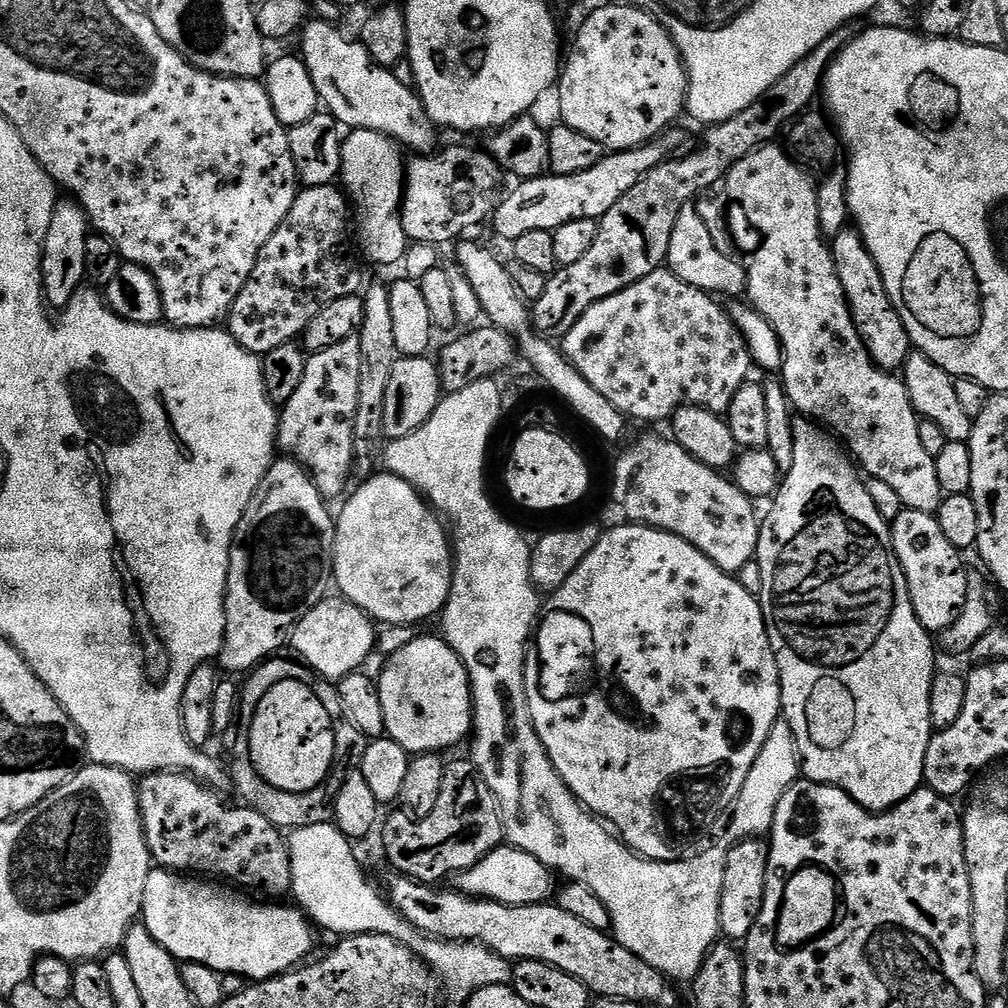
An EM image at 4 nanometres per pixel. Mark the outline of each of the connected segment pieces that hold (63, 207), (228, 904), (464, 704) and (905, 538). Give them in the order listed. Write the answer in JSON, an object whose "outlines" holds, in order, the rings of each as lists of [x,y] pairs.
{"outlines":[[[[67,202],[57,203],[52,209],[50,230],[44,239],[44,249],[40,259],[40,273],[44,298],[49,309],[63,310],[74,298],[76,292],[81,291],[85,283],[88,270],[88,245],[90,243],[90,225],[88,217],[80,209],[79,204]]],[[[154,870],[146,878],[142,923],[150,930],[152,937],[169,954],[175,956],[177,961],[205,964],[215,972],[231,974],[233,977],[245,976],[245,981],[259,982],[287,972],[313,955],[311,952],[314,928],[303,911],[295,907],[279,908],[276,904],[279,903],[257,902],[231,887],[221,886],[216,882],[205,882],[200,878],[181,878],[174,872]]],[[[417,635],[416,640],[389,655],[384,673],[378,676],[382,718],[387,739],[398,742],[409,754],[440,754],[469,739],[474,728],[472,715],[472,680],[460,655],[439,635]]],[[[905,508],[898,514],[898,518],[891,521],[892,549],[902,566],[902,574],[906,574],[906,586],[910,594],[910,602],[914,606],[914,614],[918,614],[918,622],[928,629],[929,633],[939,634],[951,627],[952,623],[962,614],[962,608],[966,606],[966,594],[968,593],[968,581],[970,573],[964,569],[964,560],[961,549],[955,548],[942,534],[942,526],[938,526],[935,515],[931,512]]]]}

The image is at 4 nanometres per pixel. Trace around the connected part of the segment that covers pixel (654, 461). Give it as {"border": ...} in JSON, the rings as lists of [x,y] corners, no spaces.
{"border":[[[669,438],[665,443],[657,443],[657,440],[647,440],[636,447],[633,461],[638,462],[636,469],[639,471],[638,482],[634,490],[623,493],[624,506],[622,512],[626,517],[647,520],[650,528],[661,528],[663,532],[674,534],[686,542],[690,542],[714,566],[729,574],[737,574],[751,560],[756,558],[756,547],[760,537],[761,521],[756,520],[754,501],[731,479],[726,480],[725,475],[718,474],[715,468],[705,468],[704,464],[698,462],[675,439]]]}

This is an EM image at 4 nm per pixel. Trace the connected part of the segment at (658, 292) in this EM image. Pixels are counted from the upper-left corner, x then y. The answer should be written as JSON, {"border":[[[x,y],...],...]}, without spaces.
{"border":[[[661,266],[656,271],[646,274],[646,278],[642,278],[638,282],[634,282],[630,286],[626,286],[626,290],[622,290],[618,294],[610,294],[610,298],[602,298],[602,302],[594,302],[594,306],[590,306],[590,310],[586,310],[586,314],[582,314],[582,318],[578,318],[578,322],[574,322],[574,326],[570,326],[567,332],[563,333],[562,353],[568,360],[572,368],[578,372],[590,384],[594,386],[594,390],[598,390],[598,394],[602,394],[606,398],[616,401],[620,408],[624,411],[633,413],[636,420],[645,420],[652,425],[659,425],[659,420],[664,422],[671,421],[672,417],[682,408],[705,408],[708,412],[717,414],[727,413],[728,407],[734,399],[734,394],[749,379],[748,371],[753,371],[752,355],[748,353],[746,342],[742,338],[740,331],[733,324],[731,315],[720,304],[719,299],[713,298],[709,293],[698,290],[694,286],[690,286],[686,282],[682,282],[667,267]]]}

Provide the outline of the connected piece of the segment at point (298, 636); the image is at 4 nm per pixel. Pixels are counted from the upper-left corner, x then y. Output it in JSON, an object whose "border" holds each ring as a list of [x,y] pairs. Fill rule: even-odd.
{"border":[[[326,598],[314,610],[299,620],[290,633],[290,648],[304,656],[303,663],[313,668],[317,677],[328,682],[339,682],[344,676],[357,671],[360,663],[373,654],[377,647],[377,629],[373,621],[360,608],[355,608],[343,598]]]}

